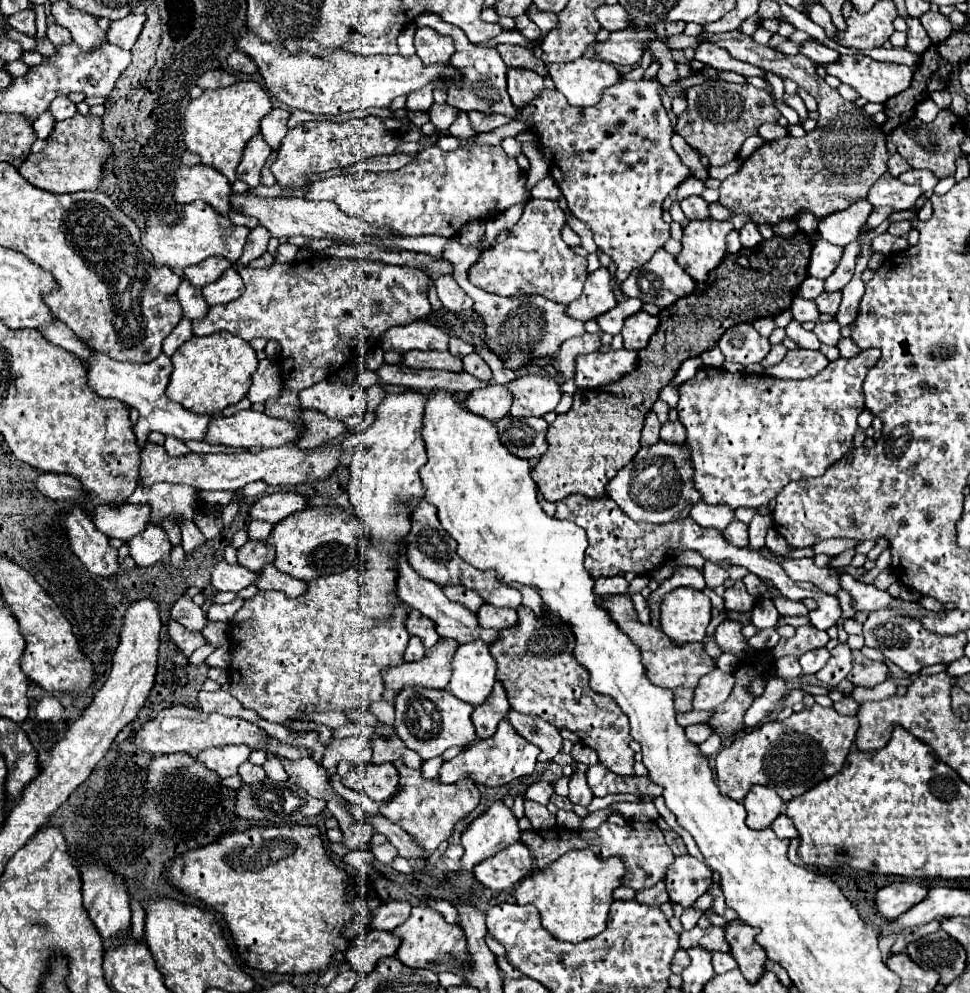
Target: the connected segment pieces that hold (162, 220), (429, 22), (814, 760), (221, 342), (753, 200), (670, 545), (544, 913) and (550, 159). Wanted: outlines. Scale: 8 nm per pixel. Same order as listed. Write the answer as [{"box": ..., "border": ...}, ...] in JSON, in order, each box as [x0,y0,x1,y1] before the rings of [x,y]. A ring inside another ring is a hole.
[{"box":[142,201,248,287],"border":[[[202,201],[188,205],[172,203],[170,209],[164,211],[164,215],[152,213],[148,217],[142,231],[142,245],[146,245],[148,251],[154,255],[156,267],[170,267],[172,271],[182,271],[186,267],[182,271],[182,277],[194,287],[204,287],[208,283],[214,283],[234,261],[240,259],[248,233],[248,227],[232,225],[226,215],[216,213]]]},{"box":[414,13,518,119],"border":[[[422,13],[414,17],[414,23],[418,27],[432,27],[436,29],[440,35],[448,35],[454,39],[456,45],[456,55],[450,59],[452,65],[456,65],[456,69],[462,71],[464,75],[464,85],[462,87],[454,87],[448,91],[448,105],[462,109],[462,111],[482,111],[482,113],[498,113],[498,115],[510,115],[512,119],[518,117],[518,109],[514,107],[514,103],[510,103],[510,95],[506,93],[506,65],[502,63],[498,51],[494,47],[480,47],[468,41],[468,37],[464,35],[464,31],[456,25],[450,25],[446,21],[442,21],[442,17],[438,17],[436,13]]]},{"box":[716,705,856,801],"border":[[[820,705],[804,707],[784,721],[764,723],[734,739],[716,755],[718,787],[724,795],[742,801],[752,785],[766,785],[772,787],[782,801],[790,801],[842,769],[856,731],[856,717],[844,717]]]},{"box":[166,333,258,415],"border":[[[214,333],[208,337],[192,337],[188,339],[174,355],[172,355],[174,371],[170,375],[170,385],[166,395],[170,401],[180,403],[192,413],[208,413],[216,415],[224,407],[238,403],[250,387],[250,377],[258,369],[256,351],[240,337],[230,333]]]},{"box":[702,29,888,225],"border":[[[740,29],[728,33],[702,33],[702,37],[722,49],[734,59],[762,67],[766,73],[774,73],[780,79],[796,81],[798,87],[806,89],[818,101],[818,127],[802,139],[782,137],[768,141],[756,149],[744,165],[722,181],[720,203],[732,213],[746,213],[756,225],[774,225],[782,219],[796,217],[802,209],[812,211],[816,217],[826,217],[836,211],[844,211],[852,203],[866,197],[868,189],[886,171],[888,143],[886,137],[868,115],[852,101],[838,95],[836,89],[828,87],[824,79],[816,77],[816,65],[804,55],[784,55],[770,45],[756,43],[750,35]]]},{"box":[556,495,842,629],"border":[[[570,495],[562,501],[556,503],[558,511],[556,517],[558,519],[568,519],[574,521],[576,525],[580,525],[586,535],[588,535],[588,549],[586,549],[586,571],[596,579],[600,575],[622,575],[626,571],[634,571],[634,573],[644,573],[648,567],[654,567],[662,561],[680,555],[686,549],[694,549],[698,553],[702,553],[708,561],[712,563],[720,563],[720,561],[730,561],[732,565],[742,565],[746,567],[750,573],[758,575],[760,579],[770,579],[776,589],[786,595],[788,599],[794,601],[802,601],[804,597],[812,597],[818,607],[814,611],[808,613],[810,623],[816,629],[830,629],[832,625],[838,623],[838,619],[842,617],[842,609],[840,609],[840,599],[836,595],[824,593],[822,589],[814,587],[814,583],[800,583],[800,581],[792,581],[784,569],[770,561],[764,559],[758,551],[750,551],[748,547],[740,549],[734,547],[730,543],[726,543],[726,539],[722,537],[720,531],[716,529],[706,529],[700,527],[694,519],[686,517],[686,519],[678,519],[678,521],[670,521],[670,523],[662,523],[662,525],[652,525],[652,523],[636,523],[632,521],[628,515],[622,513],[622,509],[610,499],[610,497],[600,497],[600,499],[588,499],[584,495]]]},{"box":[514,849,624,941],"border":[[[590,849],[570,851],[554,865],[520,881],[514,891],[516,903],[532,903],[542,919],[542,927],[558,941],[586,941],[606,927],[608,907],[614,901],[612,891],[620,885],[624,865],[620,859],[598,859]]]},{"box":[520,77,690,283],"border":[[[622,77],[614,87],[608,87],[602,99],[592,107],[572,107],[560,91],[542,89],[520,111],[520,119],[530,123],[528,131],[536,135],[544,161],[548,163],[548,175],[560,187],[570,211],[592,229],[598,249],[614,259],[618,283],[622,283],[632,269],[646,263],[654,251],[664,247],[670,239],[670,225],[662,221],[662,203],[672,189],[690,177],[690,169],[686,169],[670,145],[674,127],[660,101],[660,91],[662,83],[654,77],[642,77],[640,81]]]}]

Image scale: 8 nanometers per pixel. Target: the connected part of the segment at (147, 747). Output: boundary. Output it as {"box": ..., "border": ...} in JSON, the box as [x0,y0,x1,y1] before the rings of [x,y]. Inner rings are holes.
{"box":[132,705,312,759],"border":[[[176,705],[176,707],[168,707],[162,709],[158,713],[156,719],[148,721],[142,729],[138,729],[132,737],[134,747],[138,747],[140,751],[148,751],[148,753],[196,753],[208,747],[222,747],[222,745],[248,745],[250,749],[262,749],[266,753],[276,753],[280,757],[288,757],[288,759],[300,759],[306,755],[312,755],[308,749],[298,749],[286,743],[280,743],[278,739],[272,739],[270,735],[266,735],[260,727],[246,723],[242,719],[234,719],[234,717],[226,717],[226,715],[218,715],[218,713],[204,713],[192,707],[184,707],[184,705]]]}

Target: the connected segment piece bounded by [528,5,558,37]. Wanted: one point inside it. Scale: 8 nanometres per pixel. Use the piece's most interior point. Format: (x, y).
(546, 21)

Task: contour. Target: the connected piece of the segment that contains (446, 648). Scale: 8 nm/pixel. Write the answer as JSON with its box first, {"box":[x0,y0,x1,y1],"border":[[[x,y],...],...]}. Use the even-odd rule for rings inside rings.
{"box":[388,639,458,691],"border":[[[440,639],[438,641],[438,653],[426,649],[426,655],[420,661],[414,663],[402,663],[398,667],[390,667],[388,683],[390,689],[400,691],[406,685],[426,685],[444,689],[452,675],[452,655],[458,649],[458,643],[454,639]]]}

